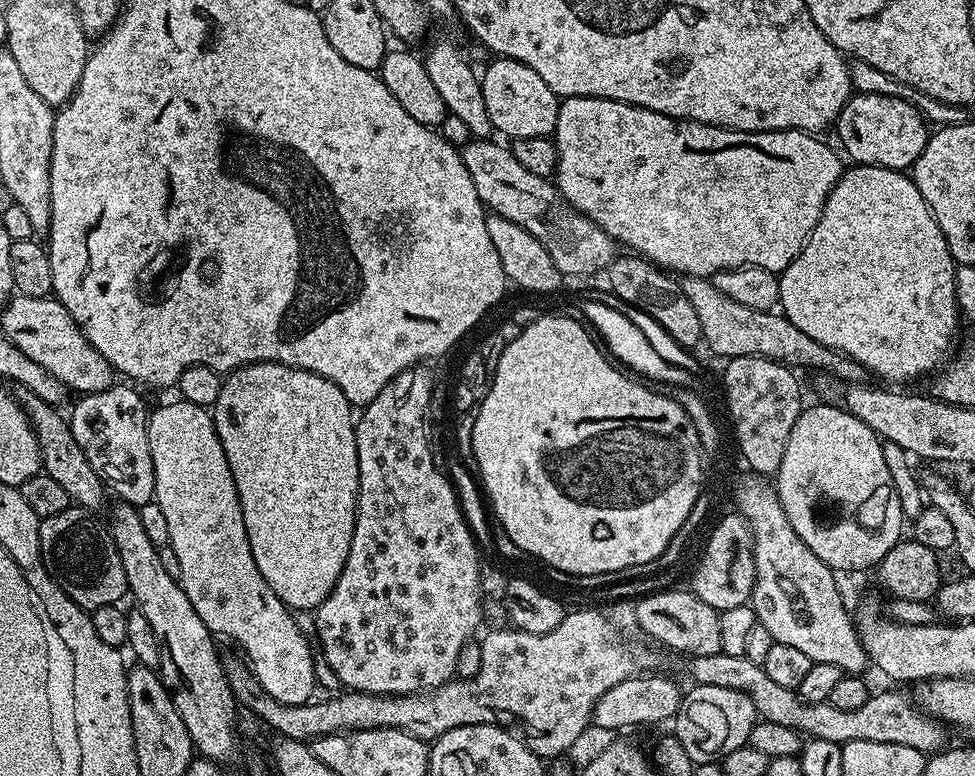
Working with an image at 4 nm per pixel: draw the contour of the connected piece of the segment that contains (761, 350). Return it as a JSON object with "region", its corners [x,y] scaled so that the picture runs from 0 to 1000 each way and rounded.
{"region":[[[702,356],[697,361],[699,379],[712,393],[716,403],[716,415],[720,420],[720,438],[730,454],[742,461],[753,459],[781,459],[796,464],[799,469],[807,469],[813,477],[821,474],[841,474],[842,481],[858,485],[863,492],[882,492],[887,488],[888,476],[878,464],[873,464],[865,454],[843,446],[843,441],[835,441],[831,430],[823,430],[814,415],[810,415],[796,399],[770,397],[761,394],[761,389],[753,389],[741,374],[731,369],[725,356]]]}

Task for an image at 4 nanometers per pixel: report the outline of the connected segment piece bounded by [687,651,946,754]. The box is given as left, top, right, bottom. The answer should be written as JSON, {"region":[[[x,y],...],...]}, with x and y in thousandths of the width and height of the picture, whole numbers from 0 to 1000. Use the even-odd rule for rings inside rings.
{"region":[[[737,840],[736,843],[720,843],[711,845],[705,852],[706,866],[710,870],[709,880],[720,884],[745,884],[745,889],[757,889],[773,905],[775,920],[778,927],[798,930],[798,936],[810,936],[819,943],[822,950],[842,954],[843,956],[855,956],[863,961],[872,956],[913,956],[917,961],[933,961],[937,966],[949,972],[959,972],[969,963],[968,943],[970,938],[961,924],[953,920],[945,909],[941,907],[934,896],[927,892],[903,892],[891,896],[890,902],[881,915],[859,915],[859,910],[851,906],[828,907],[821,897],[819,890],[797,884],[788,870],[783,856],[769,853],[764,845],[754,845]]]}

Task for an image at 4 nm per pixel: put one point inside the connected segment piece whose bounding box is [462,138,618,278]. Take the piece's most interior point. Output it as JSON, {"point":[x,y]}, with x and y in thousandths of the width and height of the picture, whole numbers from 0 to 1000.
{"point":[595,318]}

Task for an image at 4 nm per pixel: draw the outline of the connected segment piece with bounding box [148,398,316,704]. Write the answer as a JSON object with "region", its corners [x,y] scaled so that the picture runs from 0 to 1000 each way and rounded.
{"region":[[[177,515],[177,521],[155,527],[152,563],[154,590],[158,590],[158,648],[166,652],[166,662],[174,682],[171,705],[183,714],[183,731],[187,733],[183,744],[185,754],[191,771],[195,771],[195,781],[203,786],[203,796],[211,802],[214,814],[223,821],[235,820],[240,829],[250,834],[249,844],[258,867],[277,899],[285,899],[290,907],[315,907],[321,901],[320,890],[324,887],[324,851],[311,812],[299,795],[303,794],[301,785],[277,760],[273,745],[269,745],[265,729],[261,729],[261,714],[256,714],[256,698],[252,693],[252,673],[248,673],[244,631],[232,595],[232,580],[228,580],[228,570],[222,558],[217,532],[207,523],[199,523],[199,518]]]}

